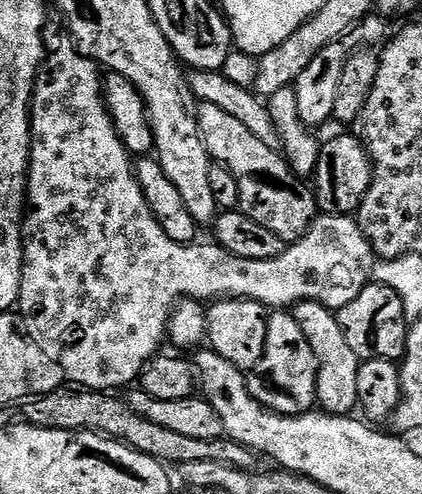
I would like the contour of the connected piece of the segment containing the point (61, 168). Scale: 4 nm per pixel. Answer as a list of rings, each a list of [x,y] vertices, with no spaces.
[[[72,56],[61,57],[54,65],[46,64],[37,74],[37,81],[33,84],[29,176],[25,186],[25,211],[21,222],[21,250],[23,251],[21,286],[17,296],[19,313],[28,332],[42,345],[59,354],[59,364],[66,382],[82,389],[94,391],[121,391],[117,389],[131,384],[132,381],[134,384],[140,378],[146,363],[162,352],[161,344],[166,344],[169,332],[170,314],[181,298],[189,298],[202,303],[209,303],[214,299],[244,299],[258,301],[273,311],[284,310],[286,307],[299,304],[300,301],[314,301],[336,311],[347,307],[347,303],[351,303],[351,299],[355,299],[355,295],[359,295],[359,291],[363,291],[363,287],[370,285],[375,254],[369,245],[369,240],[363,235],[360,225],[349,215],[318,216],[304,237],[286,247],[278,257],[272,257],[266,261],[239,259],[216,243],[180,245],[172,241],[167,235],[167,231],[163,231],[156,215],[151,211],[151,207],[137,182],[134,158],[131,156],[129,148],[119,139],[117,128],[113,125],[109,108],[105,105],[102,70],[97,62],[91,61],[87,57]]]

